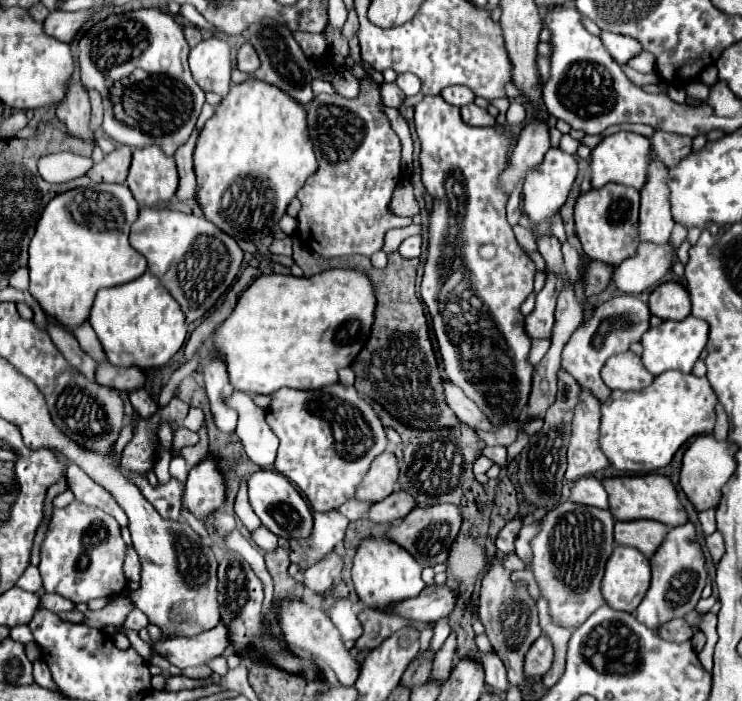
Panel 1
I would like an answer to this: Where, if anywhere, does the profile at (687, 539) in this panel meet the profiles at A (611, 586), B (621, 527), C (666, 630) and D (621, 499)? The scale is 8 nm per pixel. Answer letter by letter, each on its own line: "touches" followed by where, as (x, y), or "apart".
A: touches (649, 585)
B: touches (660, 543)
C: touches (670, 620)
D: touches (679, 524)

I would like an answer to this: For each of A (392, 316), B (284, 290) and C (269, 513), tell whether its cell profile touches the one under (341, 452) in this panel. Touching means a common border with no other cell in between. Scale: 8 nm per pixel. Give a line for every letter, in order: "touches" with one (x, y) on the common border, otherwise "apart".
A: touches (359, 392)
B: touches (302, 389)
C: touches (295, 487)

